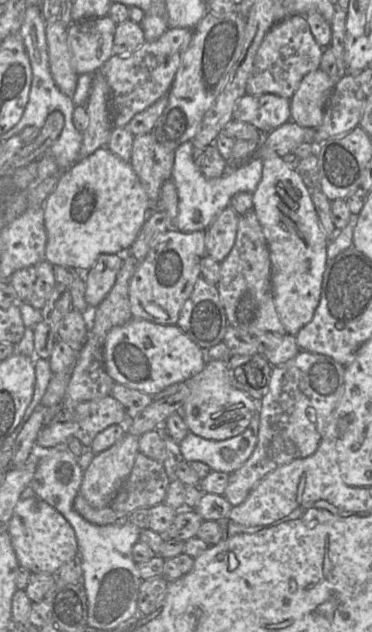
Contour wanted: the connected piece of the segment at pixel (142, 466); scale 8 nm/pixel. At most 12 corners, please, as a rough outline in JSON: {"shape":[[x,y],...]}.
{"shape":[[140,451],[111,502],[94,508],[78,493],[73,509],[95,525],[162,503],[170,480]]}

